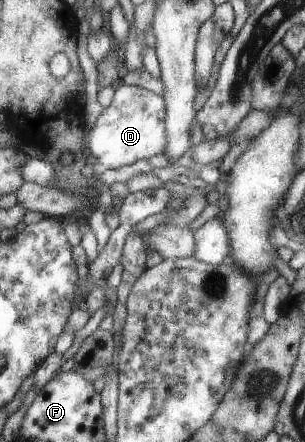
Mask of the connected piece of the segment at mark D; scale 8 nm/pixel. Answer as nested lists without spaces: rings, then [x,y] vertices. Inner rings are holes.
[[[120,84],[114,89],[110,104],[103,108],[104,110],[94,120],[93,126],[87,130],[88,152],[100,169],[120,167],[141,158],[148,159],[162,153],[167,142],[166,103],[163,101],[163,96],[156,95],[152,91],[147,91],[136,85]]]

